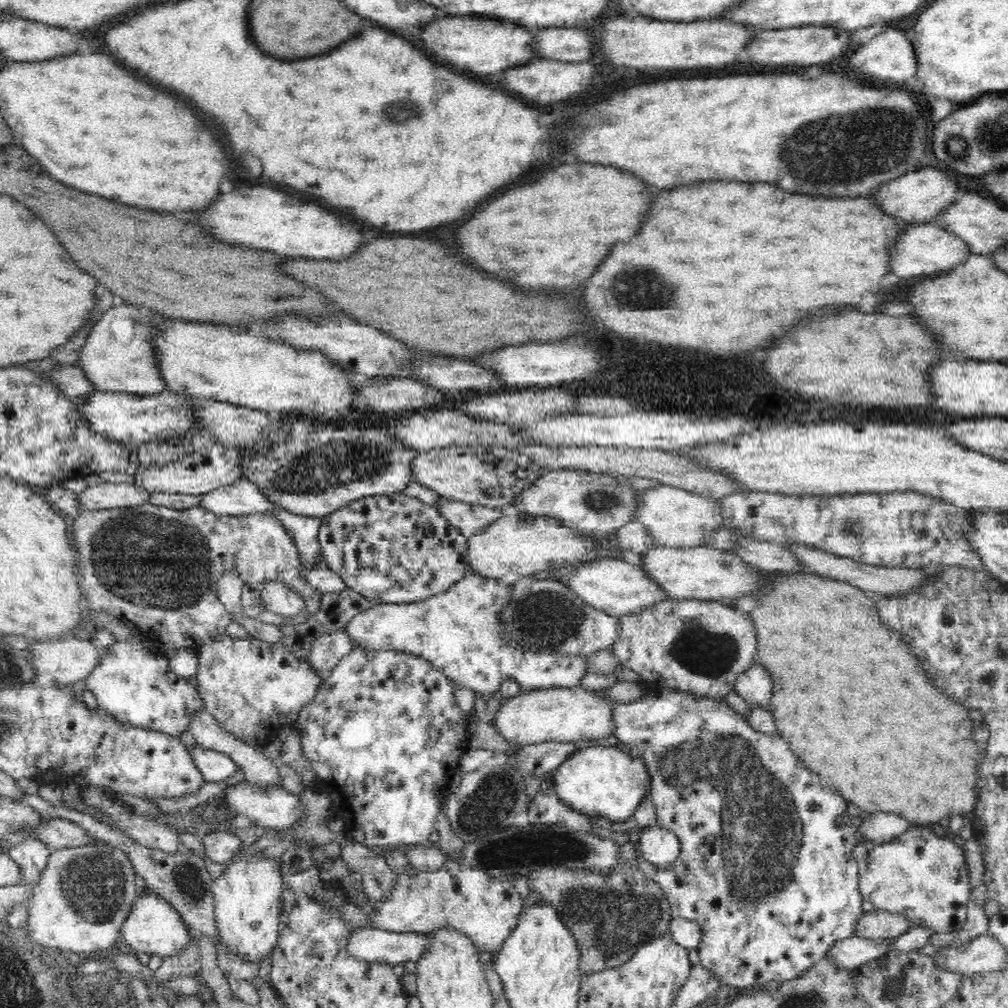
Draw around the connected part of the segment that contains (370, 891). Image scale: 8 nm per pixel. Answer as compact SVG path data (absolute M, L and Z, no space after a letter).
M345 840L341 845L340 857L362 876L365 894L376 902L385 900L396 882L396 874L388 868L386 860L379 852L356 842Z

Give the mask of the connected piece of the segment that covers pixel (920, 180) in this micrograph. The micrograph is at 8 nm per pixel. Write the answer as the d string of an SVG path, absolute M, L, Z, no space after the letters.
M926 167L894 179L894 182L882 188L882 192L876 192L876 196L878 200L882 200L882 208L888 208L886 212L894 216L902 216L898 220L906 220L911 224L931 224L946 206L954 202L956 192L958 192L956 182L952 182L940 170Z

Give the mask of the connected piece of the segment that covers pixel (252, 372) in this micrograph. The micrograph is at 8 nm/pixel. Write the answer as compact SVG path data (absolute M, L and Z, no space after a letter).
M163 317L156 330L154 330L154 343L156 343L156 360L158 362L159 370L162 373L162 381L166 388L164 390L173 393L182 393L194 397L212 399L222 402L230 402L230 404L241 407L261 410L272 415L272 410L278 410L278 415L281 412L290 414L294 412L296 416L312 416L312 418L340 418L340 416L348 416L352 414L352 402L354 402L354 386L352 386L352 378L348 376L342 368L333 366L331 362L320 352L302 352L294 349L286 343L278 343L270 341L270 339L260 338L260 336L250 336L250 334L230 334L228 326L216 326L213 324L206 324L205 322L198 322L192 320L178 320L177 318Z

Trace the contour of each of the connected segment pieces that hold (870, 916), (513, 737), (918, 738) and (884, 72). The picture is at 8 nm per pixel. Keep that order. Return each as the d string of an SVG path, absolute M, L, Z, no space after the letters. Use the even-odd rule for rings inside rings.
M871 910L858 918L852 936L870 940L890 939L904 934L910 927L910 921L906 917L882 910Z
M582 687L572 688L536 688L536 691L523 691L514 696L502 700L493 724L499 734L509 744L516 746L532 745L541 743L575 743L578 740L592 740L592 738L604 738L604 736L613 736L615 724L612 713L612 700L610 698L598 698L592 694L590 689Z
M810 572L775 573L774 580L762 588L758 600L758 606L748 612L750 618L754 616L754 624L758 624L758 640L762 640L762 652L756 652L755 662L759 665L766 664L770 672L774 672L774 680L778 680L778 688L774 688L774 708L770 708L774 722L778 726L778 734L794 748L794 754L802 756L802 762L814 774L817 774L823 784L829 786L844 799L865 813L892 812L898 814L910 822L928 824L938 822L946 816L960 814L971 817L977 804L976 762L982 758L978 752L978 746L970 740L972 734L972 720L968 720L968 710L962 704L956 704L942 692L938 692L926 678L924 670L920 668L920 662L910 654L908 646L900 639L896 631L884 629L884 625L878 619L878 609L874 605L874 598L867 593L844 581L837 581ZM928 730L940 730L940 734L928 734Z
M888 28L884 32L874 36L866 44L854 48L850 56L844 56L842 62L848 62L848 68L858 75L864 75L870 80L880 80L880 82L904 82L916 76L918 60L914 53L914 46L911 37L906 36L900 30Z

